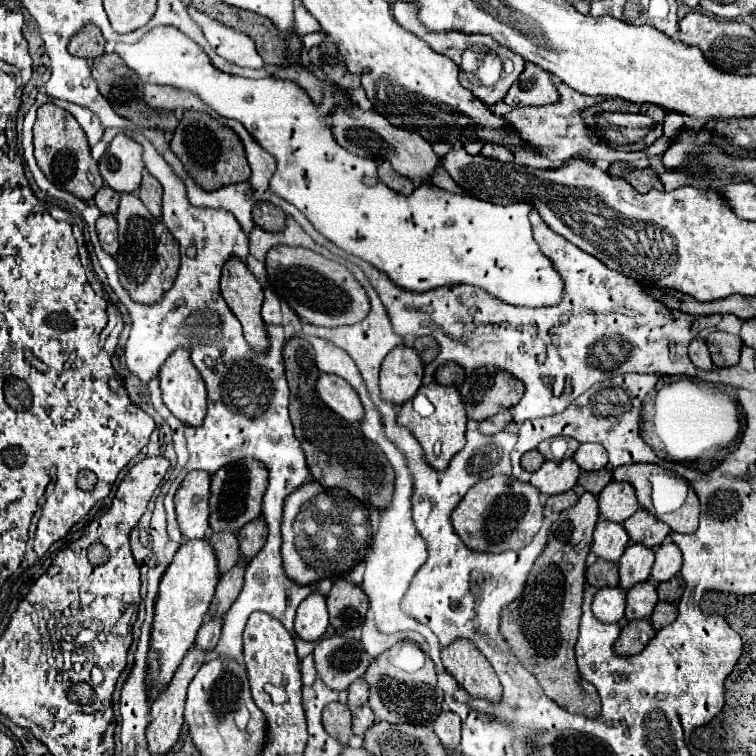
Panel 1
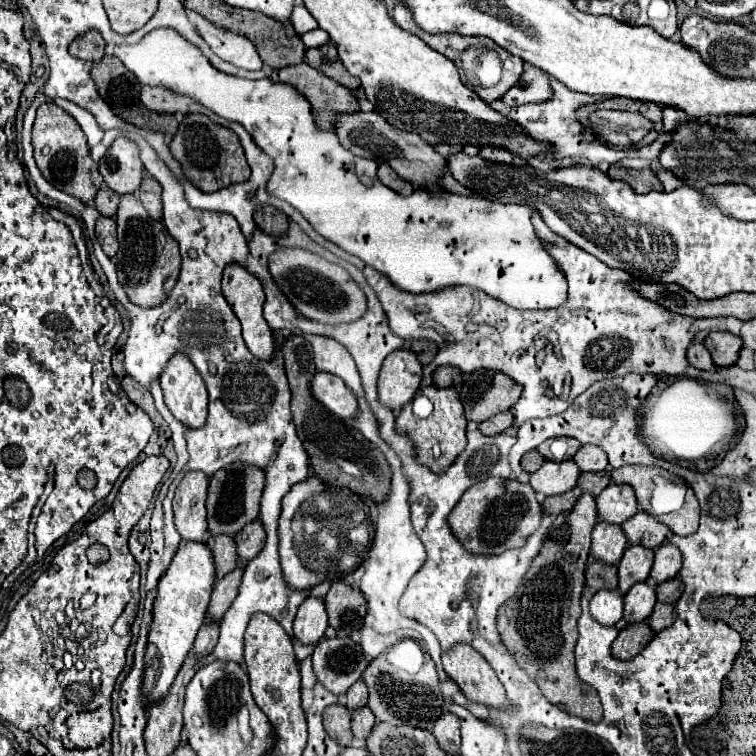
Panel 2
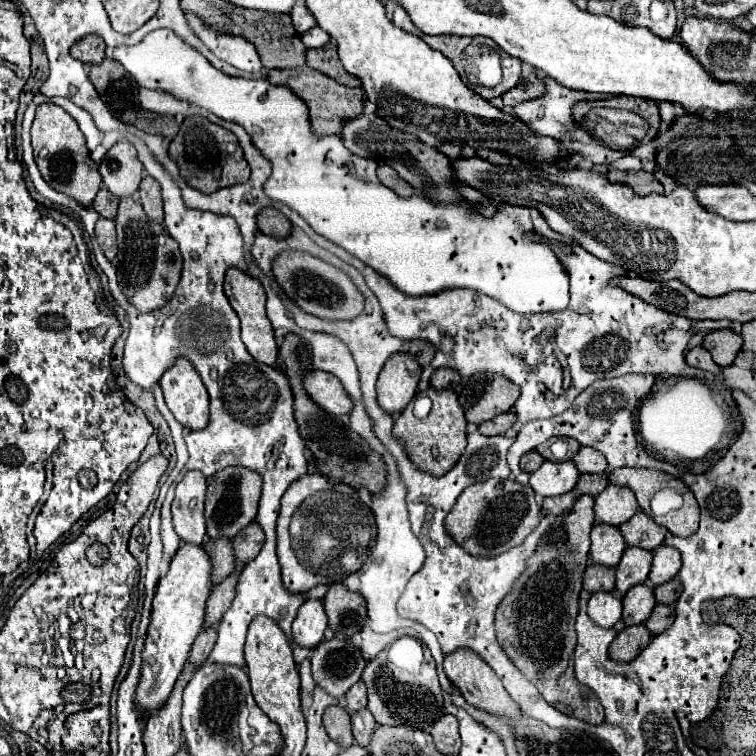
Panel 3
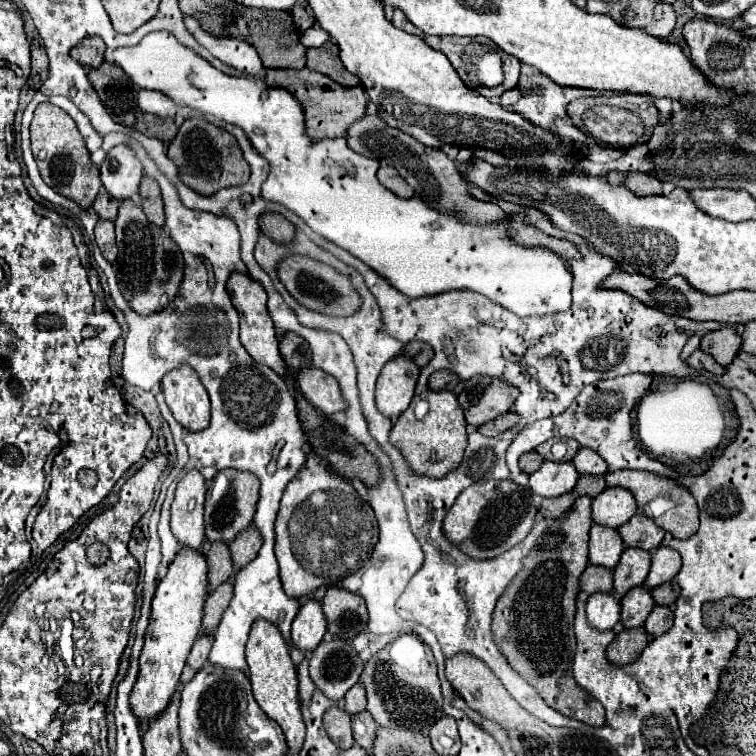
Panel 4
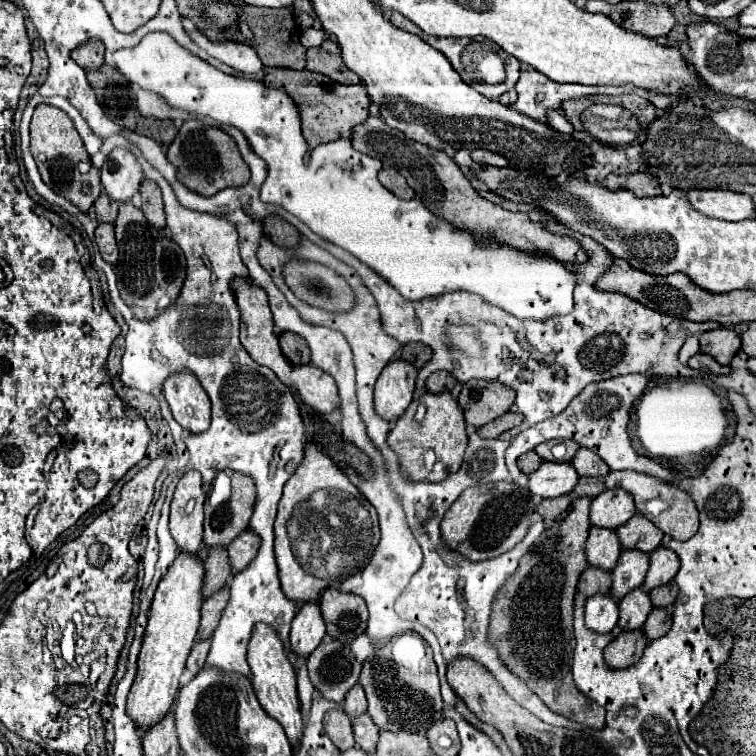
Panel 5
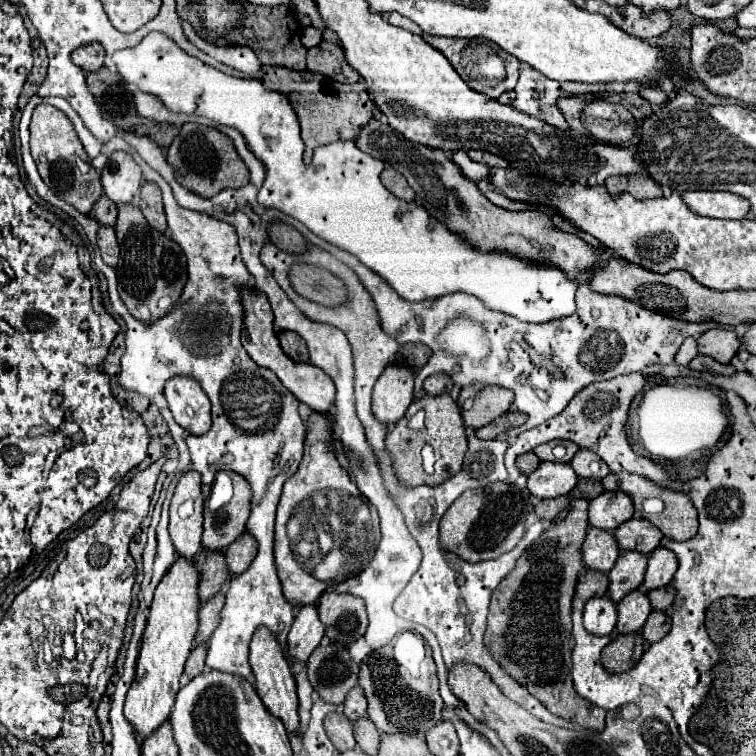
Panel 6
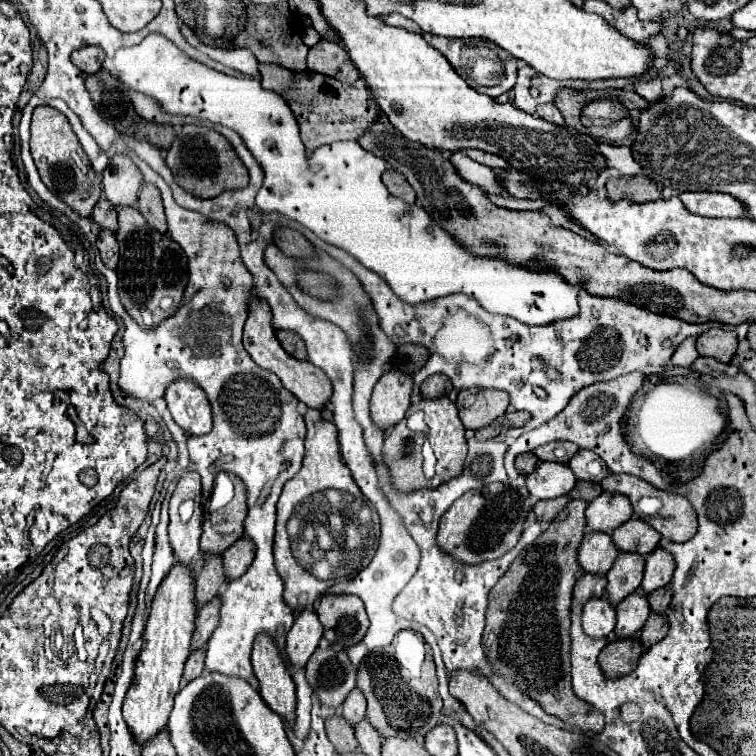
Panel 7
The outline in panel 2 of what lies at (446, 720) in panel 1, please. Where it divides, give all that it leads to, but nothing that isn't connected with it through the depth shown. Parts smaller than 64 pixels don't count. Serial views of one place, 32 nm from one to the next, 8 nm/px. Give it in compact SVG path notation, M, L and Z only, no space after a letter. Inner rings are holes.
M444 714L440 716L440 720L436 720L434 724L434 736L438 738L438 744L442 746L444 752L458 752L460 748L460 720L454 714Z

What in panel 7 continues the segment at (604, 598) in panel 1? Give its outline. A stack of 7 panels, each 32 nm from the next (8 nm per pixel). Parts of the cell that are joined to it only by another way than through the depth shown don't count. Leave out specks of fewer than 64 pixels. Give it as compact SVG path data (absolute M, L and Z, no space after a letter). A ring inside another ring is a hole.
M592 598L584 604L582 614L582 628L592 638L608 636L616 626L616 612L614 606L608 604L604 598Z

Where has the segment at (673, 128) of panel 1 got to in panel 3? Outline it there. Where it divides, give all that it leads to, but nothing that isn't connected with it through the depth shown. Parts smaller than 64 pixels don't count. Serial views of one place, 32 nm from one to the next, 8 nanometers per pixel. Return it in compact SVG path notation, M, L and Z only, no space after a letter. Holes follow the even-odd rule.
M660 102L658 104L660 106L660 114L662 114L662 122L666 124L666 126L670 126L670 124L674 124L674 120L676 118L680 118L684 112L682 112L682 106L676 106L676 104L670 104L670 102Z

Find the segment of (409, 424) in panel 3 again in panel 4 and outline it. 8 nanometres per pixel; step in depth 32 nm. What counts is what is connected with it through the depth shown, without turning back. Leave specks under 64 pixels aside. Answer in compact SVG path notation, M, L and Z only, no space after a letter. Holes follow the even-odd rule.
M428 390L424 394L424 398L428 398L428 402L430 402L430 412L426 414L426 418L416 420L414 404L410 404L408 410L404 410L398 416L398 420L394 422L390 440L400 448L402 456L408 460L410 468L416 474L430 476L430 478L442 478L444 474L452 472L462 462L462 454L466 448L466 420L464 420L464 412L452 392ZM432 450L436 452L436 460L430 460Z

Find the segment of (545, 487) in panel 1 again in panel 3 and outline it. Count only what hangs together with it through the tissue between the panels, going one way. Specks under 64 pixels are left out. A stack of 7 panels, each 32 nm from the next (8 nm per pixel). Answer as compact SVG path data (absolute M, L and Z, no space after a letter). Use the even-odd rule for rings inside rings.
M544 462L530 474L530 486L540 496L560 496L570 492L578 482L578 468L574 462Z

